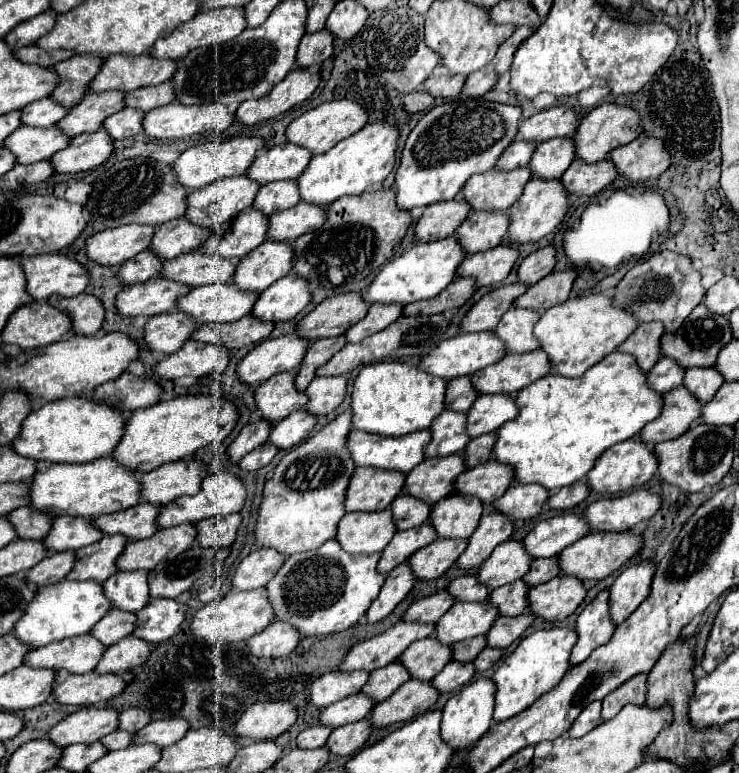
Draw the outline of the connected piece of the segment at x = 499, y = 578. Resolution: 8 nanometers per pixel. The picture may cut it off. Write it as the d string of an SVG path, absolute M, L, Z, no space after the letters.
M505 541L499 547L495 547L495 551L481 565L477 575L481 583L495 589L521 579L531 569L531 563L533 557L527 555L523 541Z

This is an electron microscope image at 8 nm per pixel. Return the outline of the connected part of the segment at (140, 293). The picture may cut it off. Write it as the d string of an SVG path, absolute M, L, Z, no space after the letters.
M153 277L145 283L127 285L117 295L117 309L121 315L127 315L127 317L137 317L137 315L153 317L159 313L177 311L177 299L187 295L189 291L191 287L179 281Z

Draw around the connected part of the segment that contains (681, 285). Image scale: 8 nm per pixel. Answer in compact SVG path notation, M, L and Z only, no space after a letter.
M657 251L627 271L613 301L615 305L635 313L641 323L661 321L665 323L665 331L675 331L703 301L703 297L705 289L701 285L701 273L691 265L691 259L673 251Z

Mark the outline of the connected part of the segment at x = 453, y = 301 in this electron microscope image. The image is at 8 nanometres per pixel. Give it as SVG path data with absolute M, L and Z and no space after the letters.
M457 279L455 283L451 283L451 287L447 287L447 291L443 291L443 295L437 295L435 299L427 299L427 303L419 303L421 305L421 313L423 315L435 315L435 313L443 313L449 309L459 309L463 307L475 293L477 285L475 279Z

